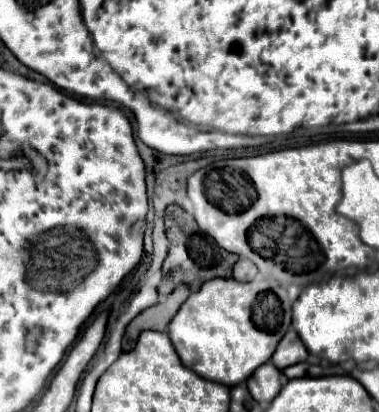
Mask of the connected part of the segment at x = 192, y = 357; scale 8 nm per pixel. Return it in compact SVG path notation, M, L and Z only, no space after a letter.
M211 279L187 297L171 319L167 335L185 367L209 381L233 387L245 383L259 365L271 359L289 327L291 301L285 287L275 279L253 279L249 283Z

